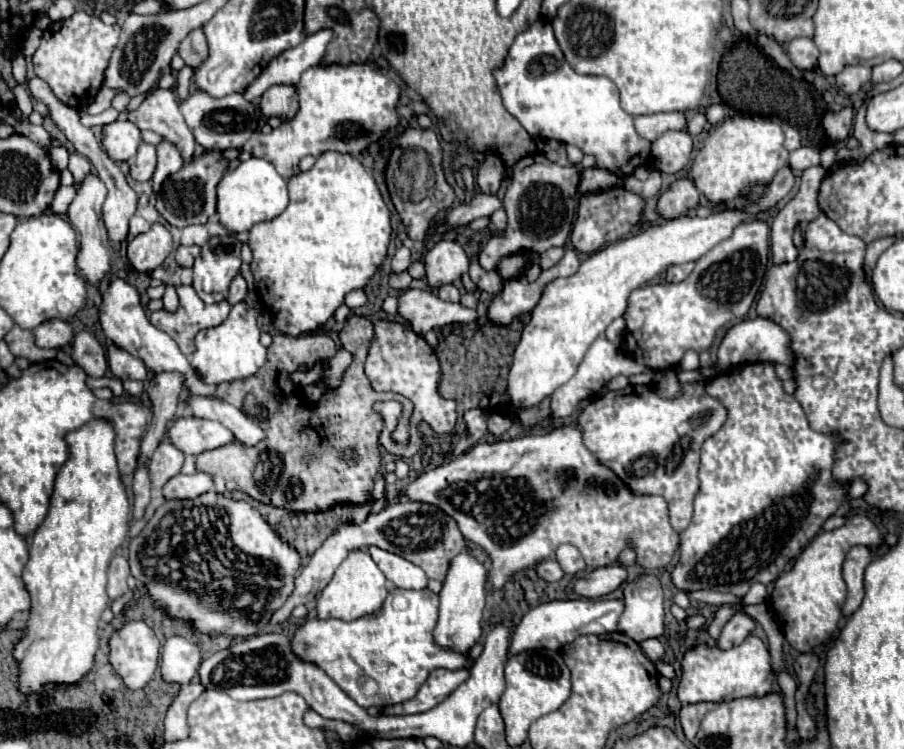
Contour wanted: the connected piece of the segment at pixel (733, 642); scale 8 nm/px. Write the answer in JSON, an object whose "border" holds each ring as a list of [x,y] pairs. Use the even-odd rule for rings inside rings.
{"border":[[[736,612],[724,624],[724,628],[720,632],[720,638],[716,640],[716,646],[720,650],[730,650],[732,646],[738,646],[752,630],[754,630],[754,620],[744,612]]]}

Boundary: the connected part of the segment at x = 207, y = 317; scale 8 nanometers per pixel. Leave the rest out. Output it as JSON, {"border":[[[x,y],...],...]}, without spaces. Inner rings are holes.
{"border":[[[178,286],[176,292],[180,298],[176,312],[166,312],[166,310],[152,312],[150,322],[158,330],[164,330],[166,334],[170,334],[176,340],[178,348],[186,356],[190,356],[192,340],[196,332],[222,324],[228,318],[230,304],[226,300],[216,304],[204,304],[192,286]]]}

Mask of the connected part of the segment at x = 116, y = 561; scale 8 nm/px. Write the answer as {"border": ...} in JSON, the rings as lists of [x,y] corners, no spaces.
{"border":[[[114,556],[108,570],[108,596],[110,600],[116,600],[128,592],[126,578],[130,576],[128,560],[124,556]]]}

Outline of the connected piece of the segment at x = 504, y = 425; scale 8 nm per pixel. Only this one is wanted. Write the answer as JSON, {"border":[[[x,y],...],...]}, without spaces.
{"border":[[[490,414],[490,418],[488,418],[488,432],[490,432],[490,434],[500,436],[500,434],[504,434],[510,426],[512,426],[512,422],[510,422],[510,418],[504,416],[504,414]]]}

